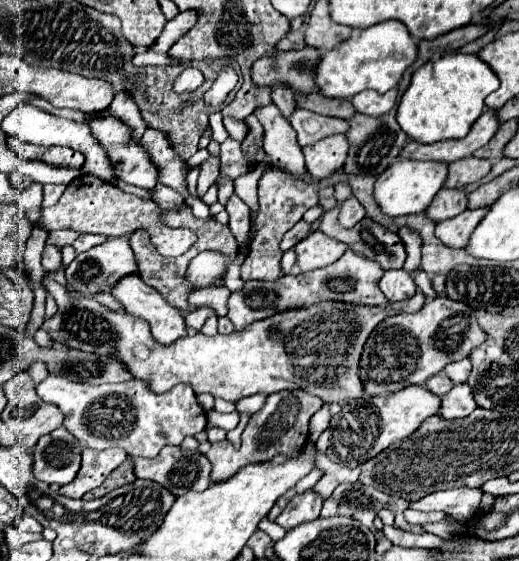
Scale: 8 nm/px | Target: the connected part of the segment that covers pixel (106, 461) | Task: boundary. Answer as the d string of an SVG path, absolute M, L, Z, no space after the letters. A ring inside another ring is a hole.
M85 448L79 474L71 484L61 486L59 492L69 498L83 498L83 494L87 494L89 490L99 488L103 480L125 460L127 460L127 452L121 448L109 448L109 450Z

